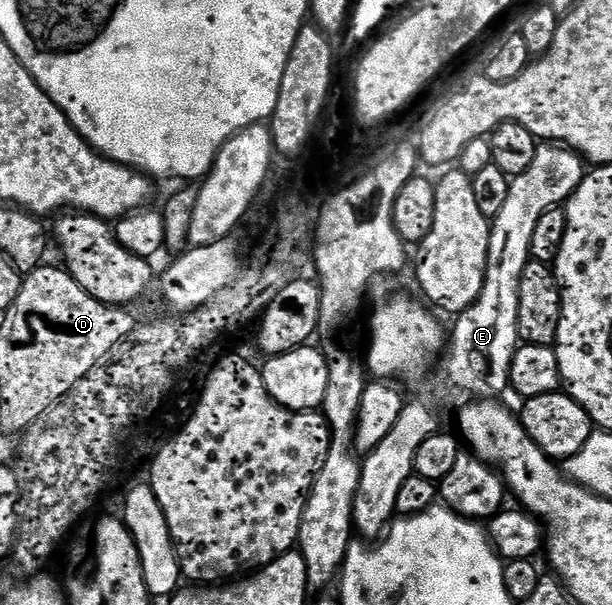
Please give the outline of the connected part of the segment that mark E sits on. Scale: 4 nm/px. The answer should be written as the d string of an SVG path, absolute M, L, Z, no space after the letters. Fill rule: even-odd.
M540 145L537 146L534 161L530 161L526 173L511 176L506 201L490 223L492 232L482 293L478 293L474 305L470 305L455 316L453 323L456 324L450 327L450 342L442 359L444 372L440 375L440 383L450 398L468 401L473 397L500 397L504 390L506 392L509 390L510 365L514 361L514 353L522 345L518 333L518 285L522 269L526 269L526 265L532 259L530 240L534 237L534 225L538 225L538 217L542 217L542 213L546 213L552 207L567 204L574 189L578 189L578 185L584 180L585 174L585 160L572 148L563 145Z

